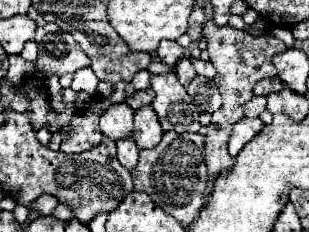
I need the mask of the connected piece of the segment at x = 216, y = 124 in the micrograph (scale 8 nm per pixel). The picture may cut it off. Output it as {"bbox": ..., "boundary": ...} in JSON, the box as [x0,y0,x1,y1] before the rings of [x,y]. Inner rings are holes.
{"bbox":[203,21,287,205],"boundary":[[[209,21],[205,25],[205,37],[209,41],[209,57],[211,63],[217,69],[215,75],[215,85],[221,93],[221,107],[211,115],[211,123],[209,123],[209,131],[205,137],[205,165],[207,165],[207,189],[205,189],[205,197],[203,197],[203,205],[207,203],[207,197],[213,193],[213,183],[219,175],[229,173],[233,169],[233,157],[229,157],[227,153],[227,141],[231,135],[233,125],[243,119],[243,105],[253,97],[253,83],[265,79],[265,77],[275,77],[277,70],[273,66],[272,57],[275,53],[283,53],[287,51],[287,45],[279,39],[275,39],[269,33],[263,35],[250,35],[245,30],[233,29],[229,25],[225,27],[217,27],[213,25],[213,21]]]}

